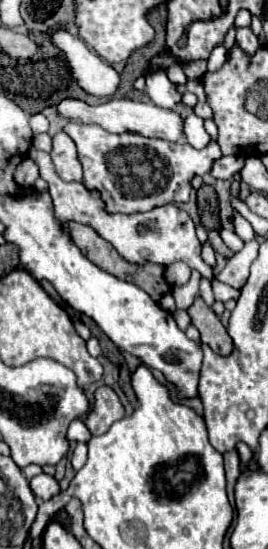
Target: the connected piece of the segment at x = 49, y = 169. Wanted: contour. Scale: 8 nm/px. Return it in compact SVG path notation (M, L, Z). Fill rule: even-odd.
M29 150L29 158L39 166L39 176L49 184L49 194L53 200L53 214L55 220L65 226L67 222L79 222L85 226L91 226L101 238L105 238L107 242L111 242L115 246L115 250L129 262L155 262L155 264L163 264L169 266L173 262L185 262L189 264L193 270L197 270L201 274L201 278L211 280L213 284L213 294L215 300L219 302L227 302L229 298L237 298L239 292L223 282L219 282L213 274L213 270L209 266L205 266L203 258L201 258L201 244L195 236L195 224L189 218L189 214L177 206L161 206L155 208L151 212L143 212L143 214L107 214L103 210L103 202L99 202L99 194L91 194L83 182L63 182L57 174L55 174L55 166L49 158L47 152Z

